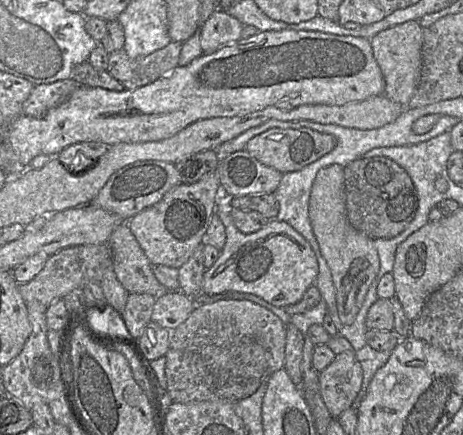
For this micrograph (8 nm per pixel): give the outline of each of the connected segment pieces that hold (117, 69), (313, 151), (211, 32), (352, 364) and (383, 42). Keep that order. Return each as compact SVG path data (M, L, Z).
M171 41L166 47L138 60L130 59L124 49L115 51L109 56L107 71L126 90L146 86L178 66L181 44Z
M272 128L252 138L245 150L265 166L276 169L282 174L294 172L314 163L329 154L337 140L329 134L322 134L309 128L281 129Z
M216 10L202 23L200 46L202 54L212 53L219 48L241 40L243 25L223 10Z
M355 351L336 355L332 363L319 373L320 393L332 418L352 406L361 389L362 378Z
M417 20L380 31L370 39L373 55L385 80L383 95L406 107L414 95L422 67L423 27Z

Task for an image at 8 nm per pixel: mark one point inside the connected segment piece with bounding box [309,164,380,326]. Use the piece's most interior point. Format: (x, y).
(353, 261)

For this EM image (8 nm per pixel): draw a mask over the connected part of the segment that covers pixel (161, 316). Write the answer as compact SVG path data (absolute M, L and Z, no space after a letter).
M180 290L163 292L156 297L151 321L171 331L183 323L194 309L194 300Z

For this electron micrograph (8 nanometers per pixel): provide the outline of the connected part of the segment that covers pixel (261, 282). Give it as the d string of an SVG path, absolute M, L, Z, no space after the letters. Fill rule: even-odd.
M221 203L216 211L222 221L226 242L215 264L203 275L203 295L215 295L228 291L256 295L277 307L285 307L299 302L309 287L315 284L318 275L318 261L308 241L290 224L272 219L259 231L244 234L239 231L230 216L226 203Z

